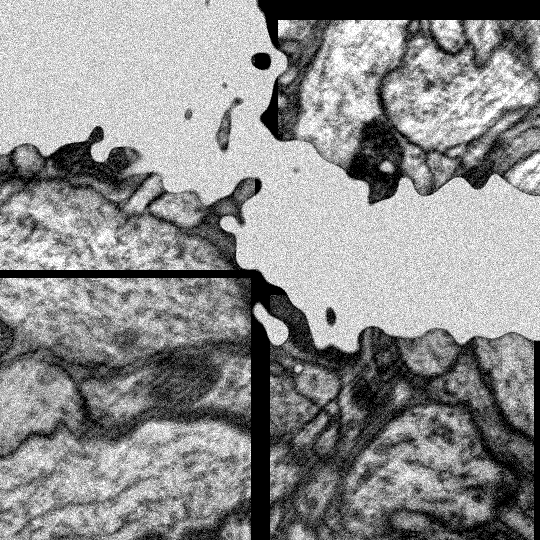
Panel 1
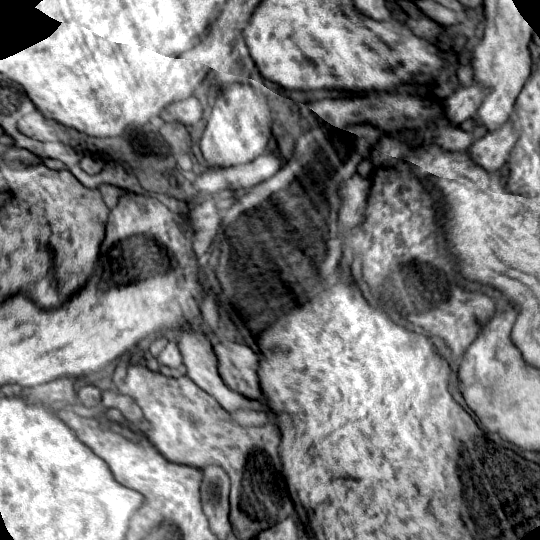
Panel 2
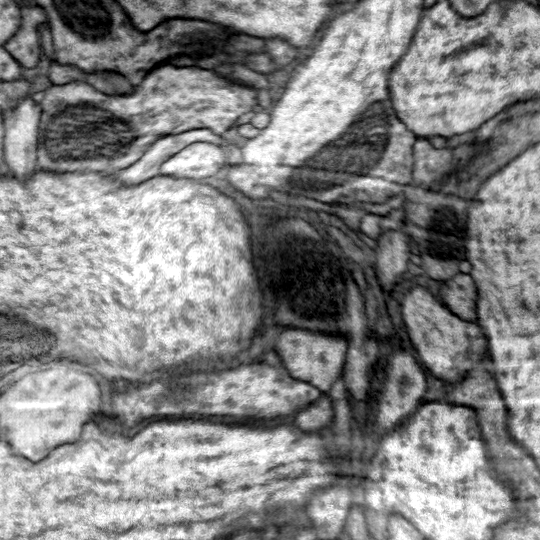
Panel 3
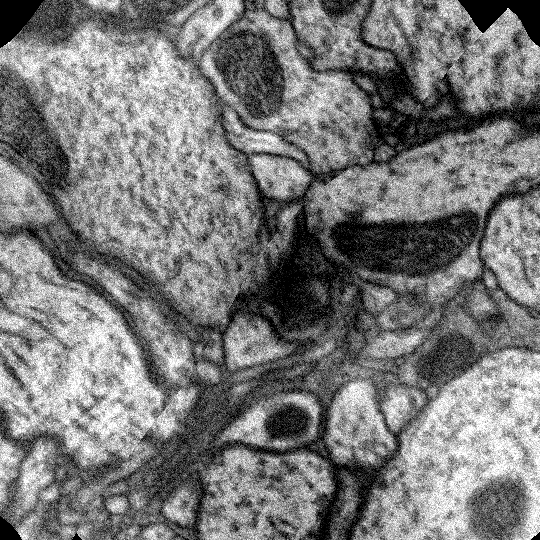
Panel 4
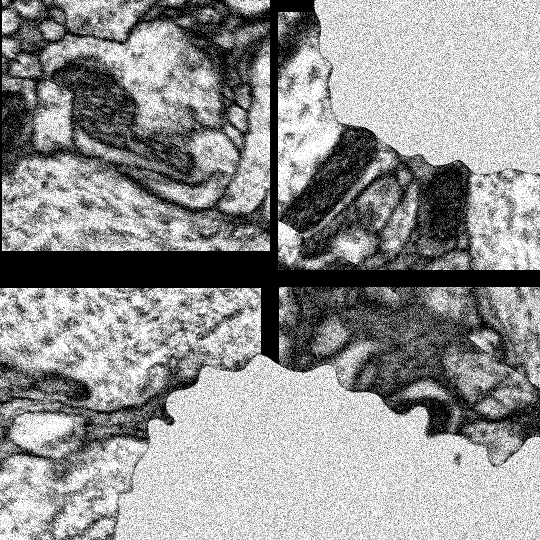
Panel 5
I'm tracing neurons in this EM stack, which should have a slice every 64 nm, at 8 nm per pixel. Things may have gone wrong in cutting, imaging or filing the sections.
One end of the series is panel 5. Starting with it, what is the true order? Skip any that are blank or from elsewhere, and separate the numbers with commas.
5, 4, 3, 1, 2

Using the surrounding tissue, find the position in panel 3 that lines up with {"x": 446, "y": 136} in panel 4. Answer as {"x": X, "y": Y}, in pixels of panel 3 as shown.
{"x": 298, "y": 76}

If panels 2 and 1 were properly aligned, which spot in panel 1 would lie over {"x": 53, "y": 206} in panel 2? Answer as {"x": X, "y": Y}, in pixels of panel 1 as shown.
{"x": 452, "y": 110}

